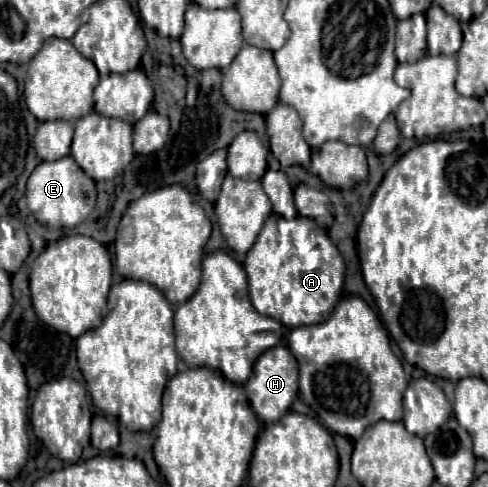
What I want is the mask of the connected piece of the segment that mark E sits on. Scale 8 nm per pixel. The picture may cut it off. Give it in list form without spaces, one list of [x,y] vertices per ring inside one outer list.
[[[68,155],[58,161],[42,161],[28,179],[26,201],[34,217],[48,227],[76,227],[82,223],[96,203],[96,185],[94,181],[76,165]]]

